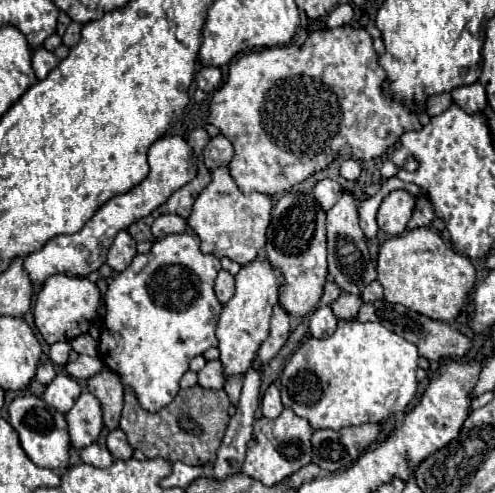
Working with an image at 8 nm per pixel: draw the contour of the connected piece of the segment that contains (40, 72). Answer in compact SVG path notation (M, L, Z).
M37 47L33 51L33 69L35 69L37 79L45 79L49 75L49 71L57 67L57 63L59 61L55 59L55 55L51 51L47 51L45 47Z

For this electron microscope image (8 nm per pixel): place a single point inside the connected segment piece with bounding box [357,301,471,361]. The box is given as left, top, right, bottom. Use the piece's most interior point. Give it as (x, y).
(435, 340)

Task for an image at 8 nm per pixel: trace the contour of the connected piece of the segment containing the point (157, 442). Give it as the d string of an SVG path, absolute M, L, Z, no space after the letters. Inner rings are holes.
M199 385L191 389L181 389L171 405L149 413L141 409L133 389L125 389L125 407L121 415L121 429L125 431L133 449L145 453L145 457L161 457L165 461L183 461L185 465L213 465L217 449L223 441L229 423L229 399L223 389L201 389Z

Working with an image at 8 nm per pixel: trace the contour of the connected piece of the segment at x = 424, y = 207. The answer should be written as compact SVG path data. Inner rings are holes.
M425 193L417 195L417 205L415 205L415 211L413 211L413 217L411 221L407 223L407 229L413 231L417 227L431 227L433 219L435 219L435 211L433 211L433 205L429 201L429 197Z

